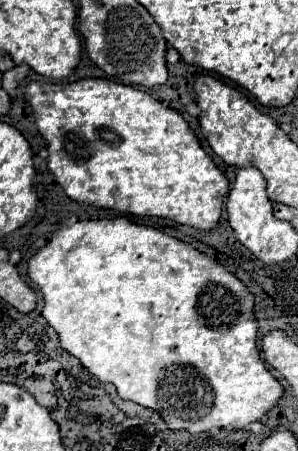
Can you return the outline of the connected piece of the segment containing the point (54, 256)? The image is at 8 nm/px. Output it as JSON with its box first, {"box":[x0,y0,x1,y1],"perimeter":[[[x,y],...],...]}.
{"box":[28,216,282,432],"perimeter":[[[124,216],[112,218],[112,220],[78,220],[72,226],[60,226],[52,238],[42,246],[30,260],[28,260],[28,278],[40,288],[44,298],[42,316],[46,322],[58,332],[60,346],[76,356],[82,366],[94,374],[100,382],[112,382],[118,390],[118,396],[124,400],[132,400],[140,406],[152,408],[160,412],[160,416],[166,420],[170,430],[188,430],[188,432],[204,432],[214,426],[232,426],[236,430],[246,428],[250,422],[262,420],[262,416],[278,402],[282,396],[282,384],[272,376],[272,372],[266,368],[264,360],[260,358],[260,352],[256,348],[256,318],[254,318],[254,296],[248,292],[248,288],[228,270],[224,270],[216,260],[208,258],[206,254],[198,252],[190,244],[176,240],[168,234],[164,234],[158,228],[134,224]]]}

